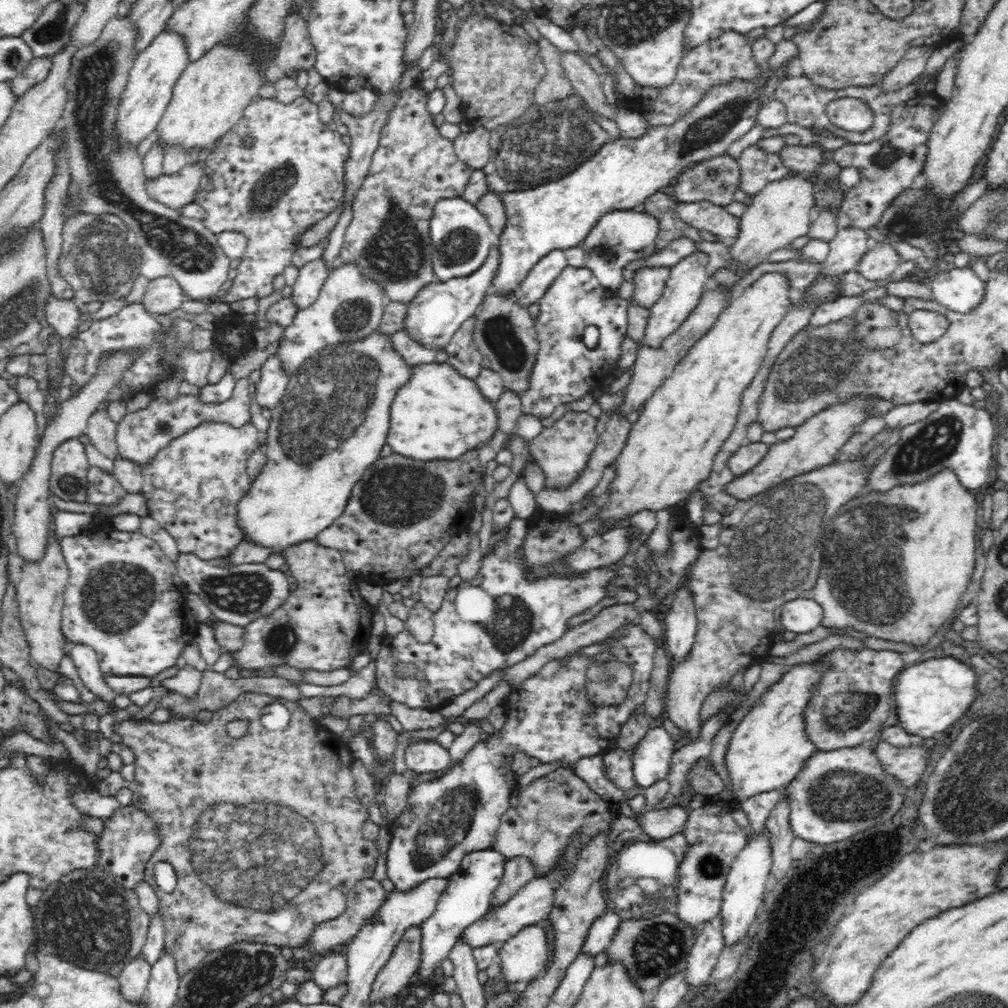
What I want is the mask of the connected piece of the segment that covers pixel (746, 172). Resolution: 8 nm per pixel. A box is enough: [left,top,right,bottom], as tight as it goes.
[737,140,794,195]

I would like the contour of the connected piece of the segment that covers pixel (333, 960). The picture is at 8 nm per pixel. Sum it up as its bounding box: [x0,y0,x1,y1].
[309,953,347,992]

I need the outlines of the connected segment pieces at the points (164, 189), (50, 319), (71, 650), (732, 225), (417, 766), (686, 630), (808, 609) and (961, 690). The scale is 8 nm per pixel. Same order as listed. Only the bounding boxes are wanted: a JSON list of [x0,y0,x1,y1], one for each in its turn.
[[146,164,205,210],[44,292,80,337],[66,640,117,703],[675,201,739,241],[404,741,450,774],[664,587,697,663],[779,597,822,633],[894,658,976,739]]

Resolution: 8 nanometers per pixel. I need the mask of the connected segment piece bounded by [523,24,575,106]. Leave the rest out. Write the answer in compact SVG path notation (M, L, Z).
M535 24L533 30L527 30L526 28L523 27L525 32L533 36L532 39L537 42L540 57L546 67L544 79L536 88L535 106L544 106L544 104L549 104L552 101L574 95L575 91L571 81L566 76L564 67L561 66L562 54L560 51L542 36Z

